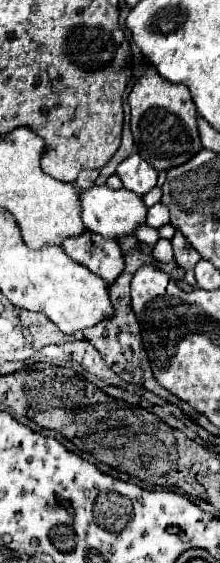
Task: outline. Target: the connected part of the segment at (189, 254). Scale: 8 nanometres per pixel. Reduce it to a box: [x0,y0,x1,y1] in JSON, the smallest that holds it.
[171,230,201,270]

